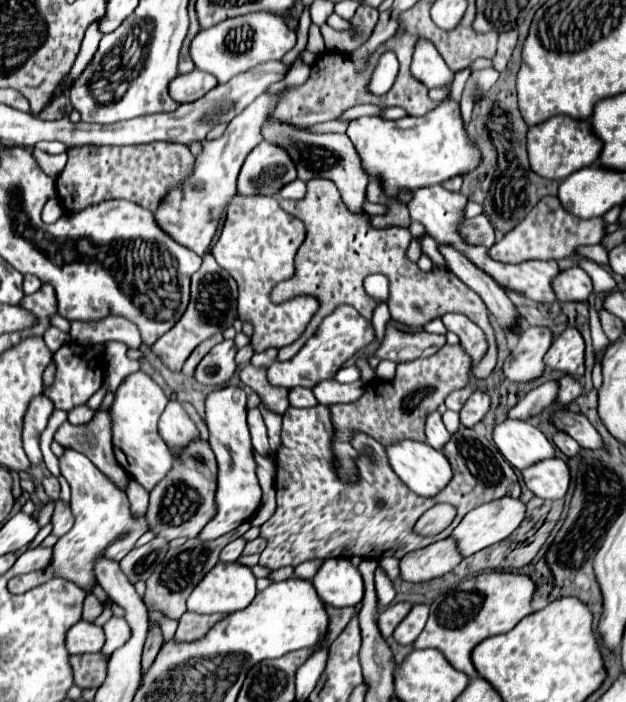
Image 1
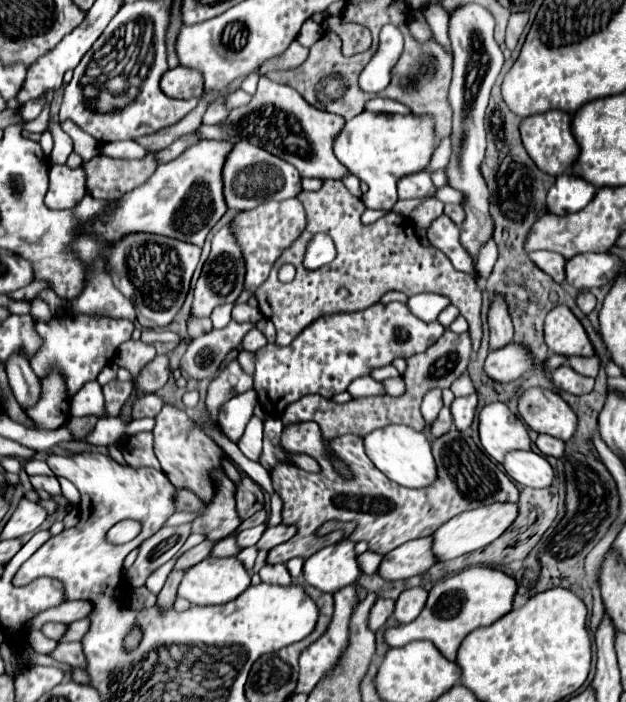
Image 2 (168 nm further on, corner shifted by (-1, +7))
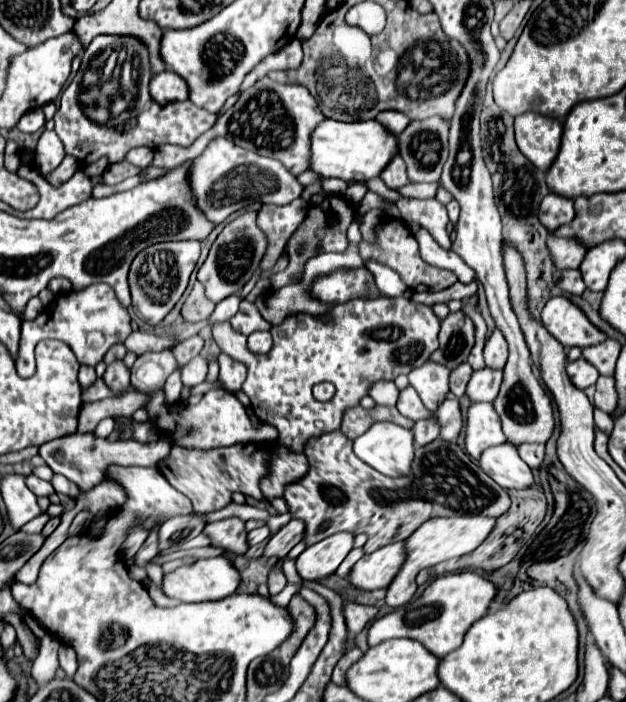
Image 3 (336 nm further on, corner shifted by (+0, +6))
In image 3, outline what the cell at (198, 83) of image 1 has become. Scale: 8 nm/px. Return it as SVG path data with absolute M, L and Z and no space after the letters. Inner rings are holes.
M173 71L157 73L151 79L149 91L161 105L165 105L165 101L187 101L189 99L189 85L185 83L181 75Z

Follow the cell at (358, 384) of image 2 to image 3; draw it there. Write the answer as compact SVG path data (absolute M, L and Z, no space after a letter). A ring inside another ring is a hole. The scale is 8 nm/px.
M377 381L369 387L369 397L377 405L395 405L397 403L397 387L393 381Z

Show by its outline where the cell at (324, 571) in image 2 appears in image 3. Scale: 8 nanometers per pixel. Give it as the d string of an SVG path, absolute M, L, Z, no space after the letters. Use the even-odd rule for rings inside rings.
M335 533L323 541L307 547L295 561L299 575L305 581L319 581L337 571L343 559L353 549L353 533Z

